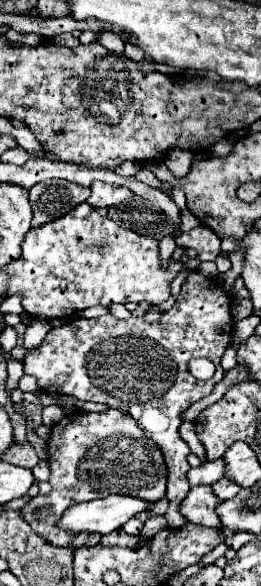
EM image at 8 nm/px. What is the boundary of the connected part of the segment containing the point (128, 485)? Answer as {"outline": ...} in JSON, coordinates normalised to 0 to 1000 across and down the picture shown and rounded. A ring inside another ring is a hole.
{"outline":[[[410,700],[387,706],[356,703],[280,703],[257,706],[226,724],[195,730],[188,751],[188,802],[195,802],[195,826],[203,836],[172,846],[134,846],[111,853],[73,874],[88,877],[96,891],[188,928],[203,932],[272,932],[287,911],[249,908],[241,901],[218,901],[218,887],[241,881],[241,874],[287,860],[303,860],[303,846],[287,843],[517,843],[533,850],[556,850],[563,857],[602,857],[632,846],[632,826],[640,826],[640,795],[625,788],[625,778],[609,765],[556,747],[548,734],[525,727],[525,720],[456,700]],[[502,819],[533,819],[525,833],[510,833]],[[195,863],[203,877],[172,891],[142,891],[126,881],[126,870]]]}

